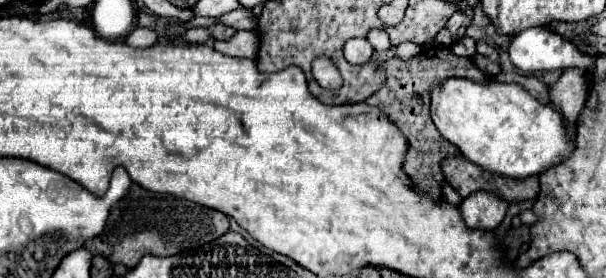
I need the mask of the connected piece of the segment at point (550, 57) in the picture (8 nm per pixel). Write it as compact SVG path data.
M530 28L514 36L510 60L524 72L560 70L562 56L572 54L572 44L548 28Z

